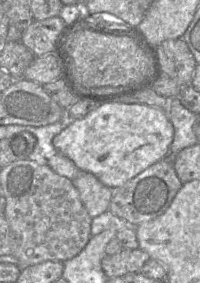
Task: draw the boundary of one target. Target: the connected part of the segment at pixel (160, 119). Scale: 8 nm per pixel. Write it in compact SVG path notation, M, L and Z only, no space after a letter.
M105 102L84 117L71 120L52 143L79 170L92 173L102 184L116 189L166 157L173 136L173 125L163 110L143 104Z

